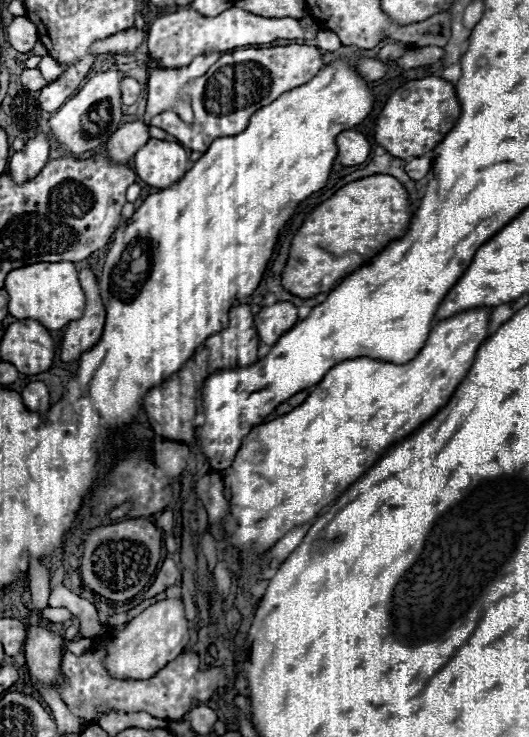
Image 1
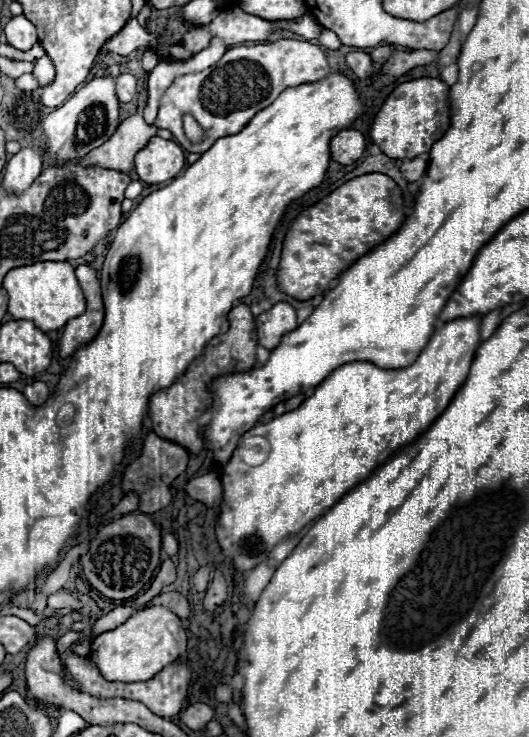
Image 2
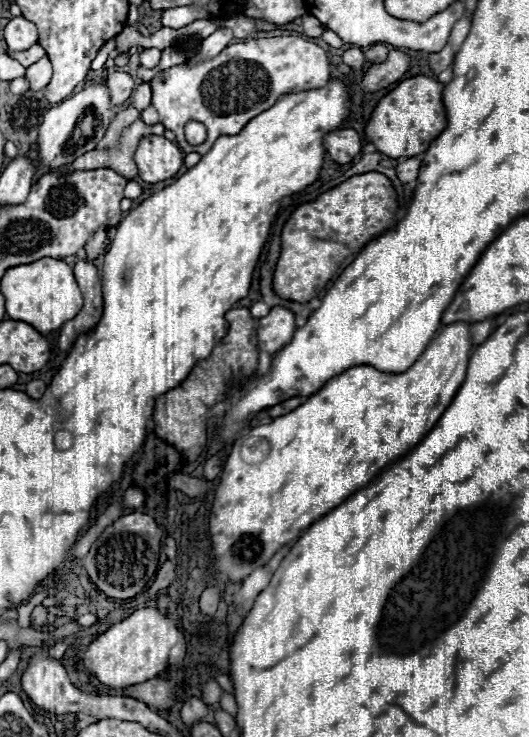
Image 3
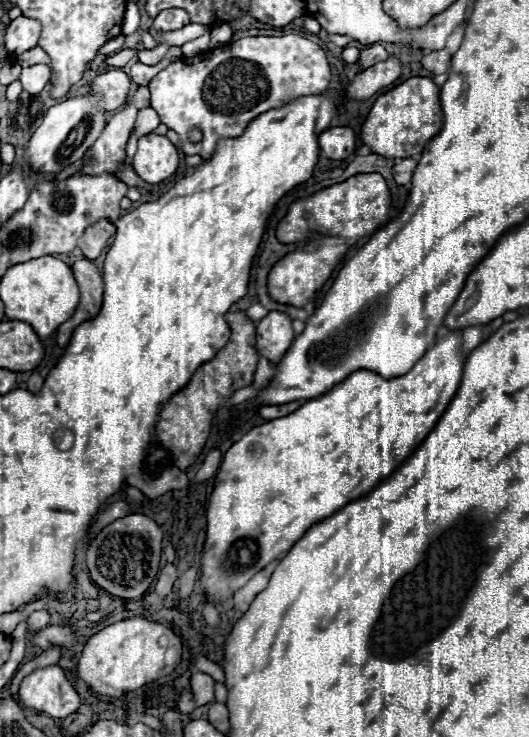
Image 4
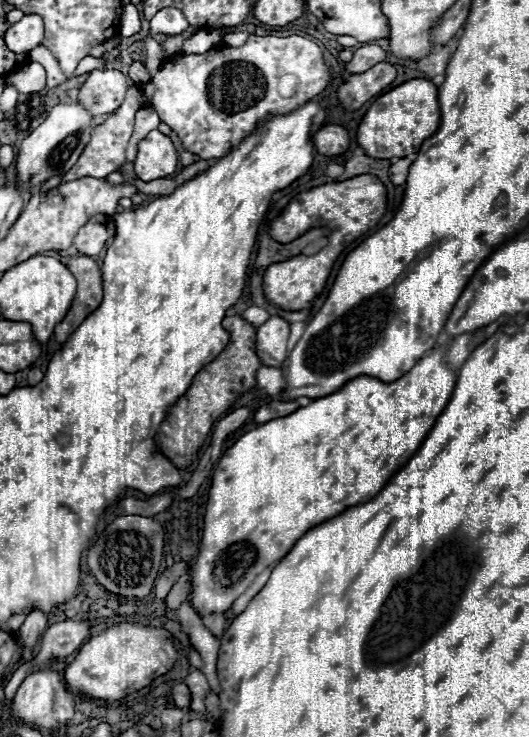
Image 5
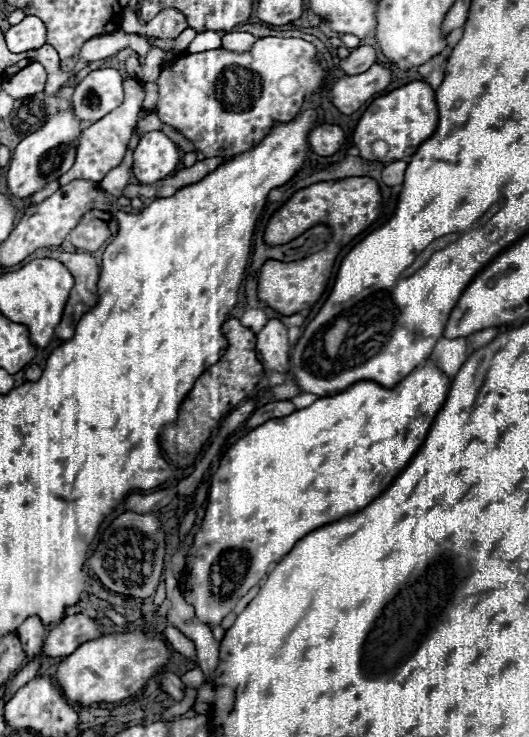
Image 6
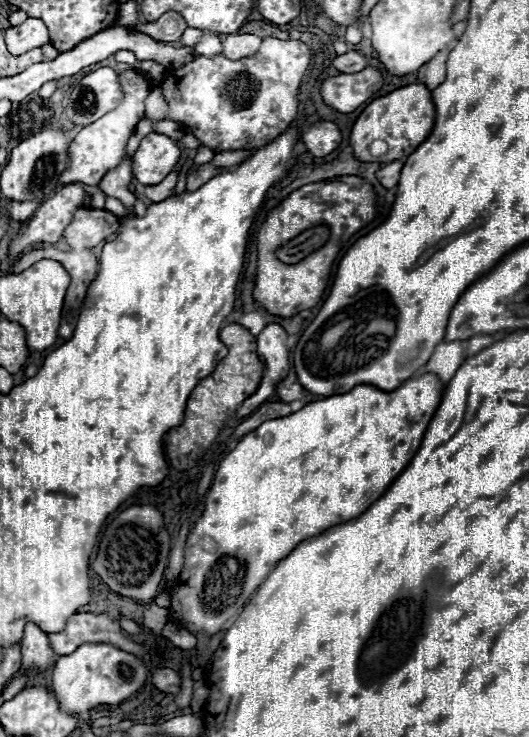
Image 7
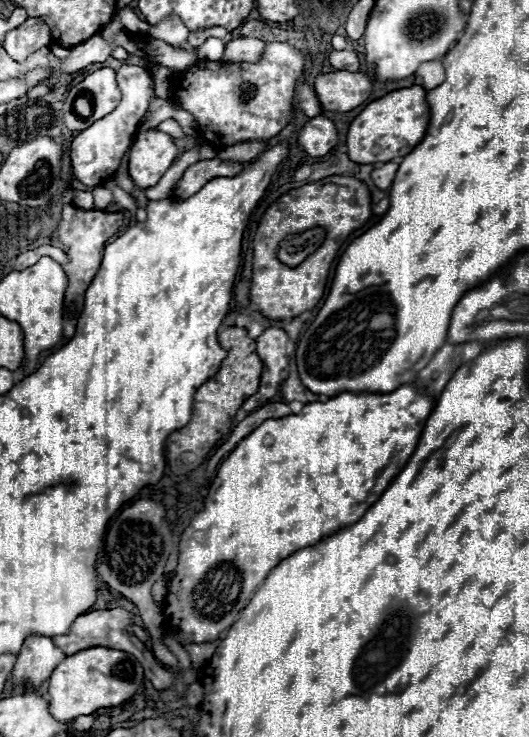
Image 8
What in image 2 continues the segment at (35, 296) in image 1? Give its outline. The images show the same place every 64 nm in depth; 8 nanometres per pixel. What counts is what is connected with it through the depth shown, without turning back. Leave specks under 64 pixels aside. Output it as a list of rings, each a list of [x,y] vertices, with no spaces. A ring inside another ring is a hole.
[[[38,262],[32,266],[12,268],[2,288],[8,292],[8,312],[16,320],[32,320],[40,330],[50,332],[62,328],[68,320],[82,316],[86,310],[86,300],[74,274],[74,266],[68,262]]]

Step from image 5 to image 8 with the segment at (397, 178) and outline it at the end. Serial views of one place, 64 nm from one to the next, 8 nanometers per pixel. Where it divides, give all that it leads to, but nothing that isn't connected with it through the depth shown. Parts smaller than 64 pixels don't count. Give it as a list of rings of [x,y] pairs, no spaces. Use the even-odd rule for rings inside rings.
[[[392,160],[392,162],[386,162],[382,168],[376,168],[374,170],[374,184],[382,190],[390,188],[394,178],[396,178],[396,172],[398,172],[398,166],[400,162],[398,160]]]

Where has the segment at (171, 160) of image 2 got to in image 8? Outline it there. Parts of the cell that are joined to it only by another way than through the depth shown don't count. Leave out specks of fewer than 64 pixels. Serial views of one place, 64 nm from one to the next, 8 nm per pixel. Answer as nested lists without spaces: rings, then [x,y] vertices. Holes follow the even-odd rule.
[[[152,128],[136,138],[128,160],[130,178],[144,190],[156,186],[164,172],[174,164],[176,156],[178,148],[174,140],[168,134]]]

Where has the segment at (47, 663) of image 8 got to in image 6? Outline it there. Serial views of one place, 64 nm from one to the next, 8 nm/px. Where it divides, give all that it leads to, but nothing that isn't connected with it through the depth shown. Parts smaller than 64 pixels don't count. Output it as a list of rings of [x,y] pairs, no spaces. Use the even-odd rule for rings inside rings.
[[[30,616],[18,628],[18,638],[20,638],[28,658],[40,656],[42,646],[44,646],[44,638],[46,638],[46,626],[42,624],[42,620],[38,616]]]

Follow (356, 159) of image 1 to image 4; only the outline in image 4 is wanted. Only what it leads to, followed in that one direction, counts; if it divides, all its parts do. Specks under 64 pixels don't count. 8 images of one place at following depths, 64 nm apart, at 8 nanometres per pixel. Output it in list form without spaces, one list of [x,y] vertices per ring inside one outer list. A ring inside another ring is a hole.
[[[328,128],[318,142],[320,150],[332,160],[346,160],[356,152],[356,134],[352,128]]]

